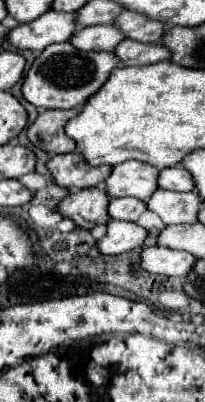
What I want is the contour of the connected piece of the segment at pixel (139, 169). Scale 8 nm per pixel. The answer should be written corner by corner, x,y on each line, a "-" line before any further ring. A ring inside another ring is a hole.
138,160
122,162
114,166
112,174
106,180
108,194
112,198
134,196
146,202
150,200
154,190
158,190
158,174
160,170
150,164
144,164

